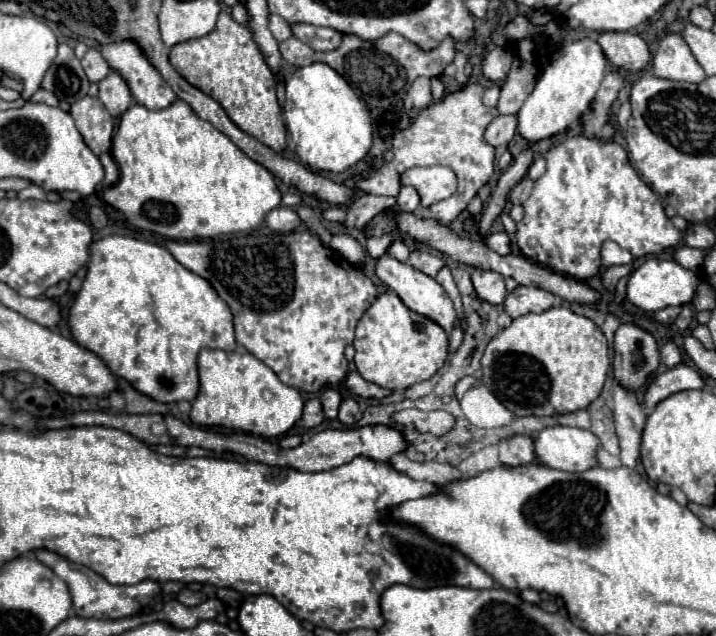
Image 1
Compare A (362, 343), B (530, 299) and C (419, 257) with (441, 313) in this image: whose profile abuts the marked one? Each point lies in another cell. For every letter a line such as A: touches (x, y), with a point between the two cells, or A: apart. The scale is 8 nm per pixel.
A: touches (416, 312)
B: apart
C: touches (420, 270)

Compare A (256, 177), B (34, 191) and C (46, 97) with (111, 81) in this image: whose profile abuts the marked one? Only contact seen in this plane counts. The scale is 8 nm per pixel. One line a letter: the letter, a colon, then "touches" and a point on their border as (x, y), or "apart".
A: touches (127, 108)
B: apart
C: apart

